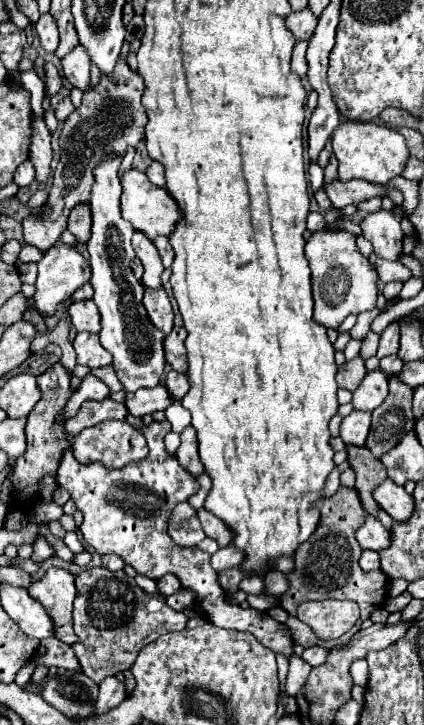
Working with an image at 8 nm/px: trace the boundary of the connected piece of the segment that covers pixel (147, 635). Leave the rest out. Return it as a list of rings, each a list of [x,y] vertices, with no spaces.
[[[88,567],[76,575],[76,587],[78,595],[74,601],[74,631],[78,641],[72,645],[72,649],[82,665],[84,675],[98,685],[106,677],[120,673],[120,670],[130,670],[140,649],[156,641],[160,635],[186,627],[188,617],[168,605],[164,605],[158,613],[150,613],[146,603],[152,599],[152,595],[144,593],[124,571]]]

